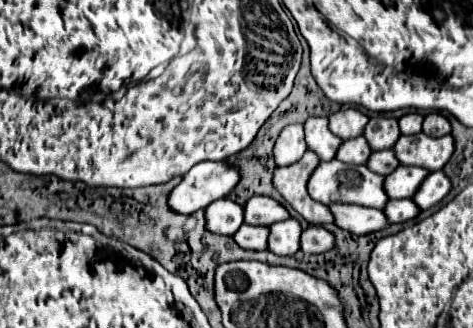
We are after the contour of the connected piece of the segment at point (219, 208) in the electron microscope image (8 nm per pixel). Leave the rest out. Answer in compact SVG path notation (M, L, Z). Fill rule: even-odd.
M217 199L205 209L207 229L221 235L235 235L243 225L243 207L231 199Z

